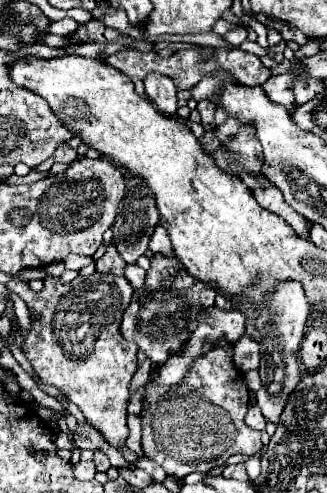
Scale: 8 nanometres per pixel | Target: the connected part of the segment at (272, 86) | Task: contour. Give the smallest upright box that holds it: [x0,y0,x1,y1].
[262,73,298,113]

